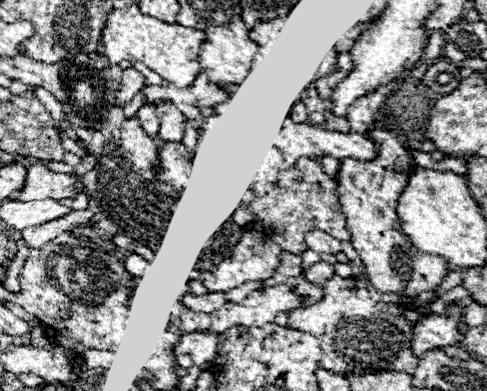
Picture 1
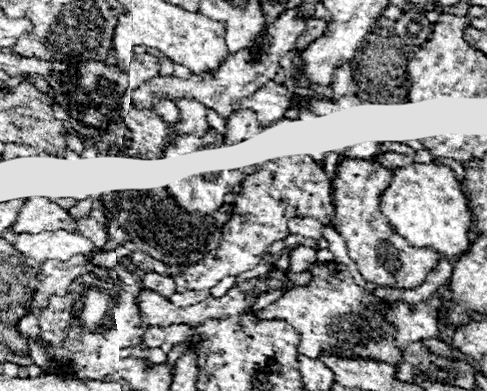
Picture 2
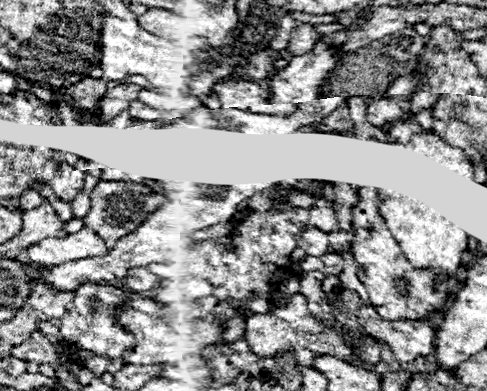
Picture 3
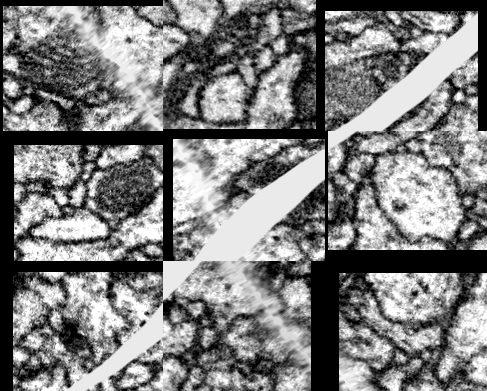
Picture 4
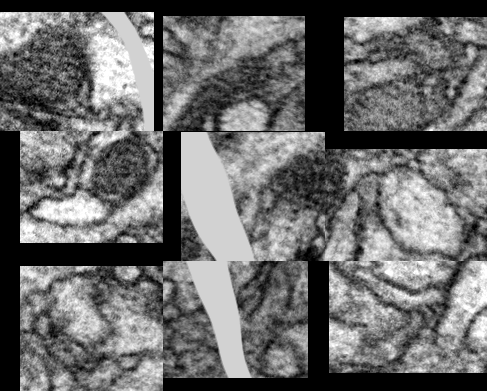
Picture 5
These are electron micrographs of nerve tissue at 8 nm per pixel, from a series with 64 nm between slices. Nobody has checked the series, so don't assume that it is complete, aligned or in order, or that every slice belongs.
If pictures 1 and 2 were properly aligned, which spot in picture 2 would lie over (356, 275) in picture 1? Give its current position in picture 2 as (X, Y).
(338, 258)

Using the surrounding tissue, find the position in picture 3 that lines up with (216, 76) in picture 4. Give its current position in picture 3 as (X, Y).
(227, 75)

